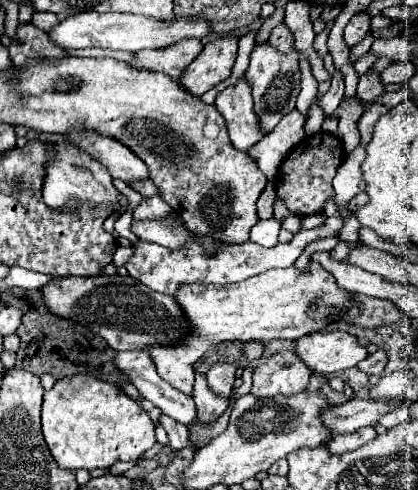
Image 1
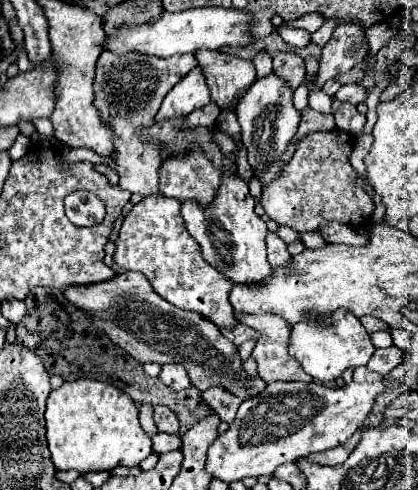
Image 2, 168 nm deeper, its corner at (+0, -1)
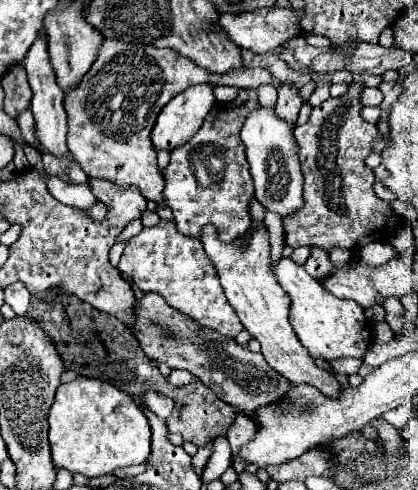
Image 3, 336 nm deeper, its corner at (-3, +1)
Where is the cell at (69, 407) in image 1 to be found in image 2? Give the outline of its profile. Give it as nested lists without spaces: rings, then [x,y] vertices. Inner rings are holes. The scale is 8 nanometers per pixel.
[[[77,379],[65,381],[59,389],[53,389],[47,399],[47,443],[51,461],[63,471],[109,471],[117,465],[135,467],[151,455],[151,439],[139,425],[139,411],[121,389],[95,381]]]

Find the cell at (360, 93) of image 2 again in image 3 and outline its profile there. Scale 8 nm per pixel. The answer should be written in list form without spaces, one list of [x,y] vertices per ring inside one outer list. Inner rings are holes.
[[[364,87],[364,89],[360,91],[360,101],[362,101],[364,105],[380,105],[380,101],[382,101],[382,91],[376,89],[376,87]]]

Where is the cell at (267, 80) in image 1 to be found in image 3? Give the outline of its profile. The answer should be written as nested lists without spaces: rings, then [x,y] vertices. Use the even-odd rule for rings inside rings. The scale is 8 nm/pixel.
[[[258,105],[248,113],[240,137],[246,145],[246,155],[250,163],[250,173],[254,179],[256,199],[266,207],[276,211],[280,217],[296,211],[302,205],[302,173],[298,161],[298,145],[294,137],[294,127],[288,121],[276,117],[274,107]]]

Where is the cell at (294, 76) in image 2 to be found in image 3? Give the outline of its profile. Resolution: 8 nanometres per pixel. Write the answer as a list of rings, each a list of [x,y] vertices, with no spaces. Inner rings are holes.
[[[282,81],[278,87],[278,101],[276,101],[276,115],[286,119],[288,123],[296,123],[302,99],[298,95],[298,85],[292,81]]]

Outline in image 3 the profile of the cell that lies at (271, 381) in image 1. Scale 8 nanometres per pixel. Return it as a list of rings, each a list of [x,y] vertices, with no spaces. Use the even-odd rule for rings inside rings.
[[[204,225],[202,235],[200,235],[204,251],[212,259],[212,263],[218,271],[220,283],[224,287],[224,293],[226,293],[230,305],[234,307],[236,315],[240,317],[242,325],[254,339],[260,341],[262,355],[276,373],[286,377],[290,383],[308,383],[308,385],[318,387],[324,395],[334,397],[340,391],[338,381],[328,371],[316,367],[314,359],[308,355],[308,351],[304,351],[302,343],[298,341],[298,337],[288,321],[290,297],[284,293],[282,285],[276,281],[276,277],[270,269],[272,261],[270,261],[268,229],[264,225],[250,227],[238,239],[230,241],[230,243],[220,241],[218,229],[214,225]],[[238,239],[242,239],[244,245],[240,245]]]

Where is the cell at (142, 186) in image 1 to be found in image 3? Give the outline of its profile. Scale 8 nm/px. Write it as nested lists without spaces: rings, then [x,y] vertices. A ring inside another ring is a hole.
[[[104,39],[100,53],[84,75],[80,85],[66,95],[68,111],[68,149],[88,177],[104,177],[118,185],[136,185],[150,201],[162,201],[164,177],[156,163],[156,149],[150,133],[162,107],[184,89],[210,83],[254,89],[262,83],[280,85],[262,67],[242,68],[223,75],[212,75],[198,67],[192,59],[174,49],[158,49],[152,45],[122,43]]]

